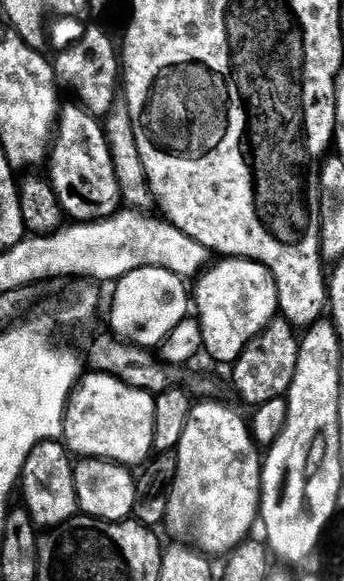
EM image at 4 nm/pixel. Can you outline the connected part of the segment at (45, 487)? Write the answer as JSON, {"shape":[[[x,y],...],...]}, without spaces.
{"shape":[[[62,440],[41,441],[37,447],[33,447],[23,468],[21,493],[22,489],[23,497],[27,500],[24,501],[25,507],[40,530],[58,530],[75,520],[81,509],[75,482],[75,465],[72,454]]]}

